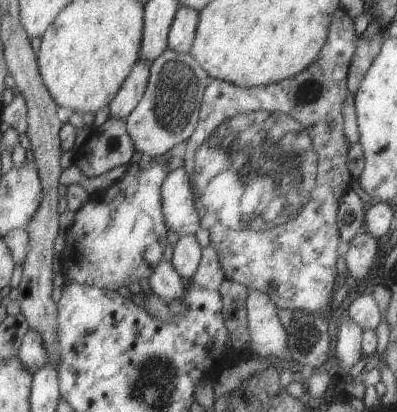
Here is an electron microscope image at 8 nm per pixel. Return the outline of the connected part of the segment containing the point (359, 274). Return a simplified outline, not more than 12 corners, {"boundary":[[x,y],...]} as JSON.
{"boundary":[[360,230],[348,243],[344,261],[356,280],[367,277],[378,242]]}

